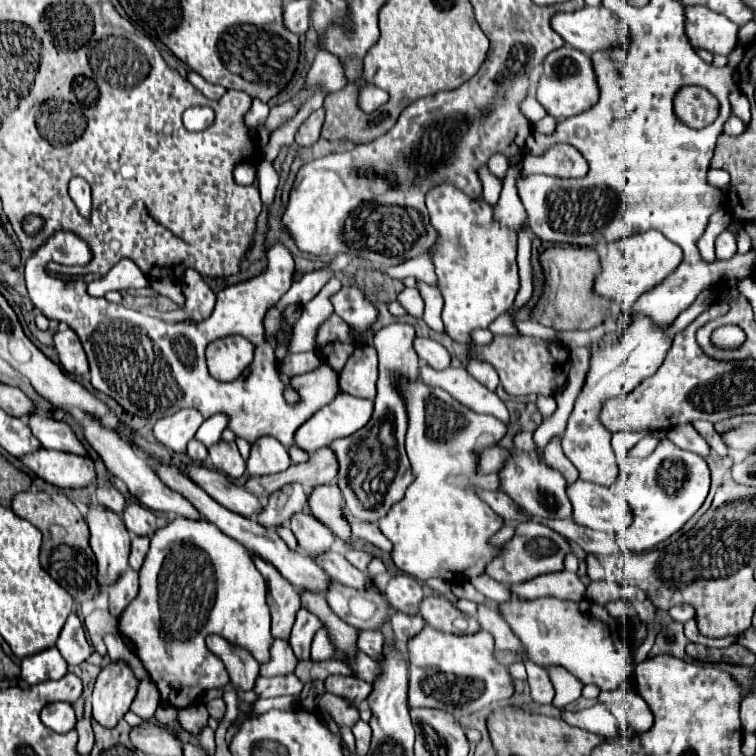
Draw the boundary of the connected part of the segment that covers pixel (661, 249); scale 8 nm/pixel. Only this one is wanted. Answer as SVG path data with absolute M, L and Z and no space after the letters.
M645 231L639 235L625 237L617 243L607 245L607 255L601 259L601 271L593 283L593 291L599 297L621 303L623 309L629 309L639 295L647 293L651 287L661 283L669 273L679 267L683 251L679 245L671 243L659 231Z

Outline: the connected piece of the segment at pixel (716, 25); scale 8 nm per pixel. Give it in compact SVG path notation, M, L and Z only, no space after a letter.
M701 5L685 7L685 33L693 47L729 55L737 45L737 25Z

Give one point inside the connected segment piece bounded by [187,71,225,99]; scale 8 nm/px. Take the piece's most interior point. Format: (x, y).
(211, 91)

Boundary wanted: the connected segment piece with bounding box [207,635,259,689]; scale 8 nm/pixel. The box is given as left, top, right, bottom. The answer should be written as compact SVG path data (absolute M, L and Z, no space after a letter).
M209 635L207 647L215 655L219 655L219 659L225 663L225 669L231 677L233 687L241 687L241 689L253 687L253 683L259 675L259 663L255 661L253 655L249 655L247 649L233 645L219 635Z

